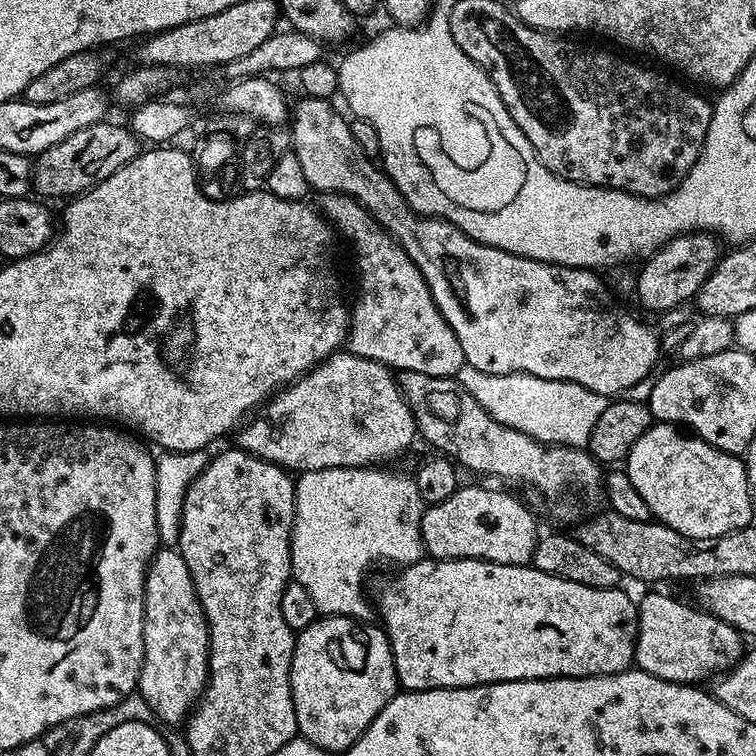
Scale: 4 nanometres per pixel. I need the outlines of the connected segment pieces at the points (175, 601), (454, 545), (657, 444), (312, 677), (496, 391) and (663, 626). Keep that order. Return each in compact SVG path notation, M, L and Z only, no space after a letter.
M161 547L144 573L144 661L138 693L150 706L157 721L180 726L187 721L208 684L208 619L196 593L194 578L176 548Z
M461 486L446 502L427 505L420 529L425 553L433 560L488 560L528 566L538 539L531 510L518 497L492 488Z
M671 422L653 423L634 442L626 471L649 513L686 538L718 538L753 523L754 497L748 489L743 459L710 446L701 436Z
M320 616L313 624L303 628L301 632L295 633L296 645L292 651L292 697L294 698L296 730L303 739L314 742L314 746L318 746L330 754L347 753L348 749L354 746L354 742L358 742L358 738L362 738L362 734L368 729L370 722L374 722L374 718L378 718L380 711L392 701L392 697L398 691L396 667L392 657L392 647L388 644L388 634L383 627L376 625L375 628L374 625L375 623L372 622L352 620L348 616Z
M469 364L459 369L456 379L472 397L487 410L489 414L503 425L510 426L530 438L540 440L544 444L561 444L567 448L587 449L590 430L594 430L594 422L598 422L602 410L610 402L609 397L594 394L594 390L586 390L586 386L578 386L565 380L539 379L534 375L490 375L484 371L475 370Z
M652 592L639 597L636 609L635 663L639 671L649 672L675 684L699 685L707 676L723 674L740 659L745 651L742 634L734 626L722 622L707 610L695 612L688 604Z

